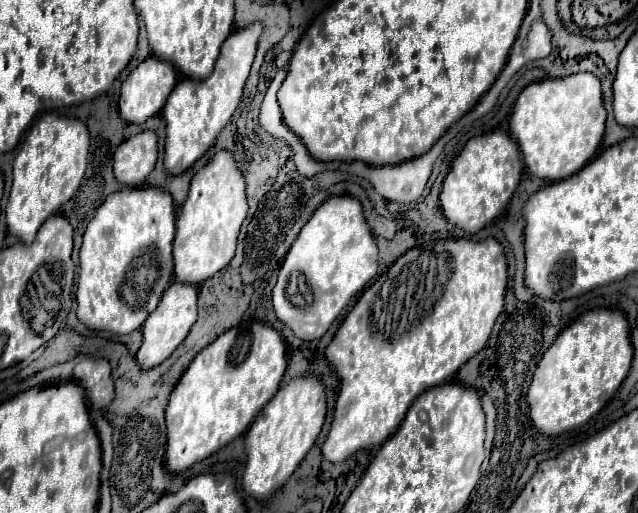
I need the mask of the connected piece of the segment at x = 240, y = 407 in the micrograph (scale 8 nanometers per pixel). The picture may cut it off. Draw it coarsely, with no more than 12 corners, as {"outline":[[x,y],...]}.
{"outline":[[223,332],[167,406],[167,468],[243,436],[275,396],[285,342]]}

